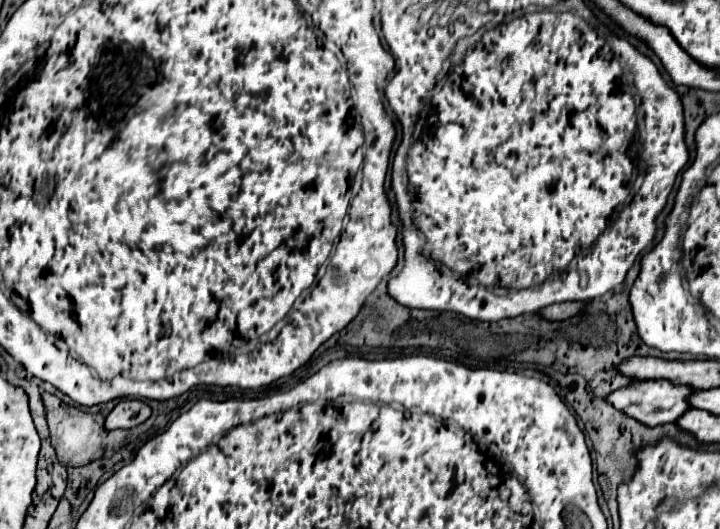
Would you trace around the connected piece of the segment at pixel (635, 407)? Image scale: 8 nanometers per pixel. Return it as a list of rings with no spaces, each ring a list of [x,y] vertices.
[[[642,380],[632,384],[632,388],[622,388],[622,392],[612,392],[608,394],[608,402],[614,404],[614,408],[620,408],[620,412],[640,420],[642,424],[648,426],[658,426],[666,422],[676,422],[682,418],[692,406],[690,406],[690,396],[694,394],[694,388],[688,384],[672,384],[668,380]]]

